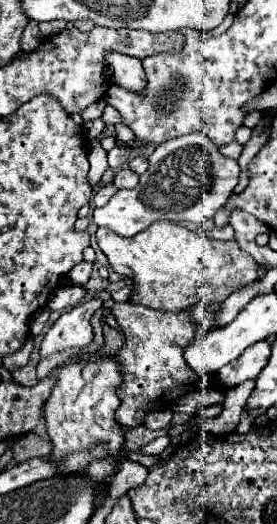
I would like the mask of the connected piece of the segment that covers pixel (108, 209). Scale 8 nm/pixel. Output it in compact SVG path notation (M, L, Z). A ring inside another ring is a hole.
M188 133L164 141L164 145L158 145L150 157L152 163L134 189L120 189L108 205L94 209L92 219L98 227L108 227L118 235L132 237L154 221L188 221L200 225L216 215L240 179L238 163L220 155L208 133Z

